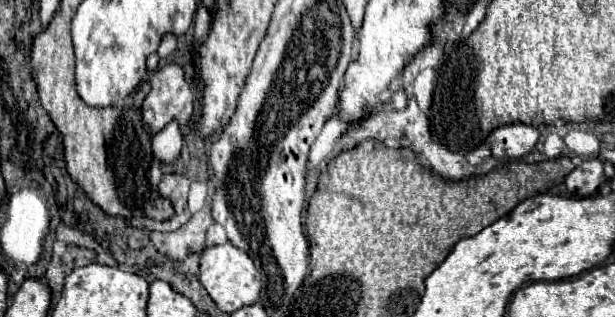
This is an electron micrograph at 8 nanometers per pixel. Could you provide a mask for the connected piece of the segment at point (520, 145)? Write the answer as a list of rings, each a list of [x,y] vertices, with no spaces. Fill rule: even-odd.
[[[516,122],[516,124],[508,124],[492,130],[490,136],[486,138],[486,146],[490,148],[494,158],[504,158],[504,156],[520,158],[532,152],[538,138],[540,138],[540,132],[534,126]]]

